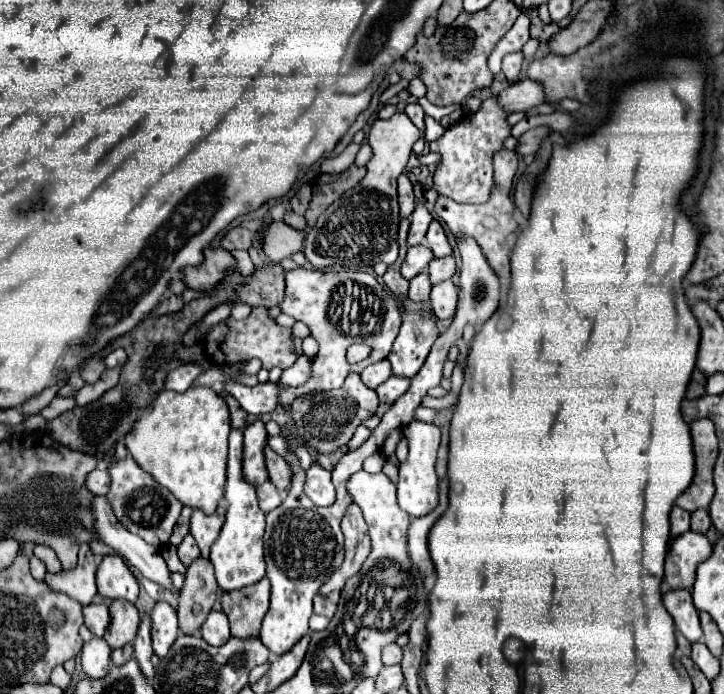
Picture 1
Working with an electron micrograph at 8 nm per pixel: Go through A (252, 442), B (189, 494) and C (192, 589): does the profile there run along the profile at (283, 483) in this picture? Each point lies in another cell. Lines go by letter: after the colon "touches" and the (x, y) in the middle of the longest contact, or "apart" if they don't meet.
A: touches (266, 463)
B: apart
C: apart

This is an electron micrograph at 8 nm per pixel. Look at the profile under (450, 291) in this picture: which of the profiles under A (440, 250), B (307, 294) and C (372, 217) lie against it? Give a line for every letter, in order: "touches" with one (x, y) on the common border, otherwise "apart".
A: apart
B: apart
C: apart

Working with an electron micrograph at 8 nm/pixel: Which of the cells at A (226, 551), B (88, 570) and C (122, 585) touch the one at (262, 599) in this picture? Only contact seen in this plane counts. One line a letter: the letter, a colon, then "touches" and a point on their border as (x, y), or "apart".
A: touches (244, 586)
B: apart
C: apart

